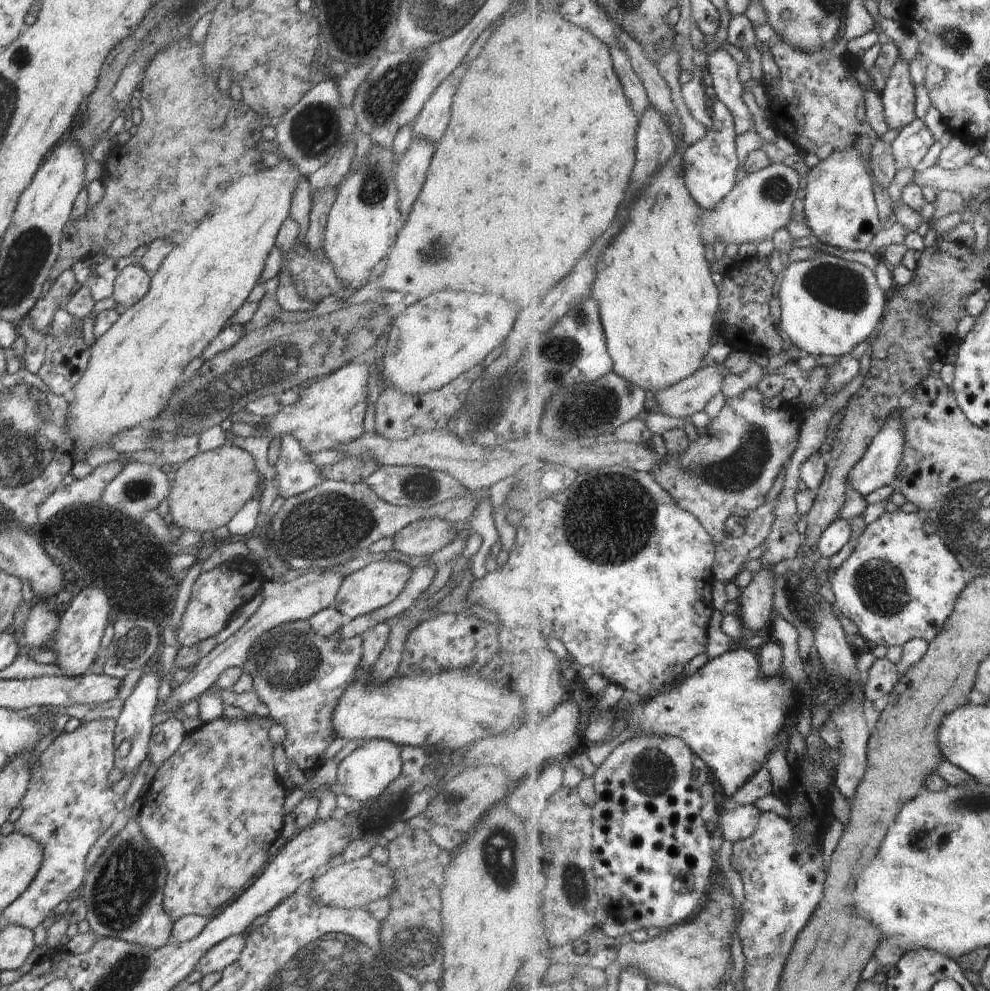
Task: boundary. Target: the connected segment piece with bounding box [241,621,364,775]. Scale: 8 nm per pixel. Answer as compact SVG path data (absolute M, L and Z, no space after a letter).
M308 621L276 626L268 632L262 632L256 638L252 648L248 650L246 662L241 666L243 672L252 676L254 691L268 707L270 717L286 729L286 738L281 745L284 748L288 766L289 764L297 765L304 775L306 772L316 773L323 766L324 750L338 738L332 726L332 712L338 706L338 700L350 688L350 684L361 674L359 666L363 654L362 636L356 635L349 639L336 637L336 635L323 637L320 634L314 634Z

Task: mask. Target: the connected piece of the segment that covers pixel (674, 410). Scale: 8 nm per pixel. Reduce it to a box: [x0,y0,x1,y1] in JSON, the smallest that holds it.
[656,363,730,418]

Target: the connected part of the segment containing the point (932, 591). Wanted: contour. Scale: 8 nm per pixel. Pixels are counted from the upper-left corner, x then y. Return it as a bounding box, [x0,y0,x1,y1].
[829,510,969,646]

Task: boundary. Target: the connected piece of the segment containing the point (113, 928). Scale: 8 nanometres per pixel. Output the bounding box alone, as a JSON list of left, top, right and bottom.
[80,818,173,948]

